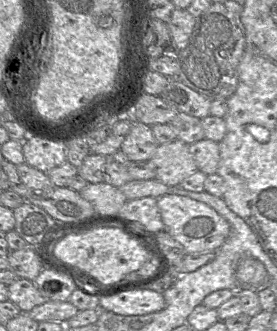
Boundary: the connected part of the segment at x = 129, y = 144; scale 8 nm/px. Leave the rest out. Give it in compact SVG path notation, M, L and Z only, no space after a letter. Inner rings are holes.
M134 121L120 150L125 153L129 161L148 161L157 147L158 143L154 137L151 126Z

